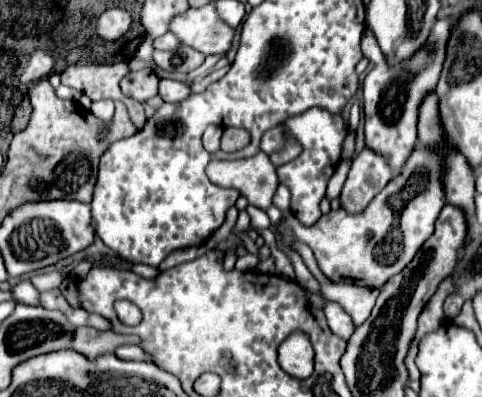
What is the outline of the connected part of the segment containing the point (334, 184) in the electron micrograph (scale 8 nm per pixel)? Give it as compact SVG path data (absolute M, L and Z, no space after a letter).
M341 160L336 167L336 171L334 175L332 175L331 179L328 181L326 194L325 196L332 201L333 199L337 198L342 190L344 182L347 178L352 160Z

